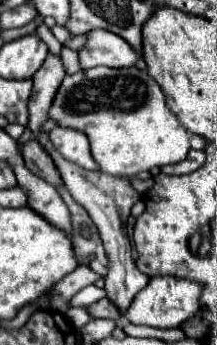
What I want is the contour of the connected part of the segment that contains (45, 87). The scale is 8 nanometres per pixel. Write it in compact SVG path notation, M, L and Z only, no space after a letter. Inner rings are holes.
M48 51L44 65L32 77L34 91L28 103L28 111L30 111L28 127L32 133L38 133L40 125L46 121L46 109L50 107L50 101L54 99L54 89L58 89L64 75L66 71L60 55L54 55L52 51Z

